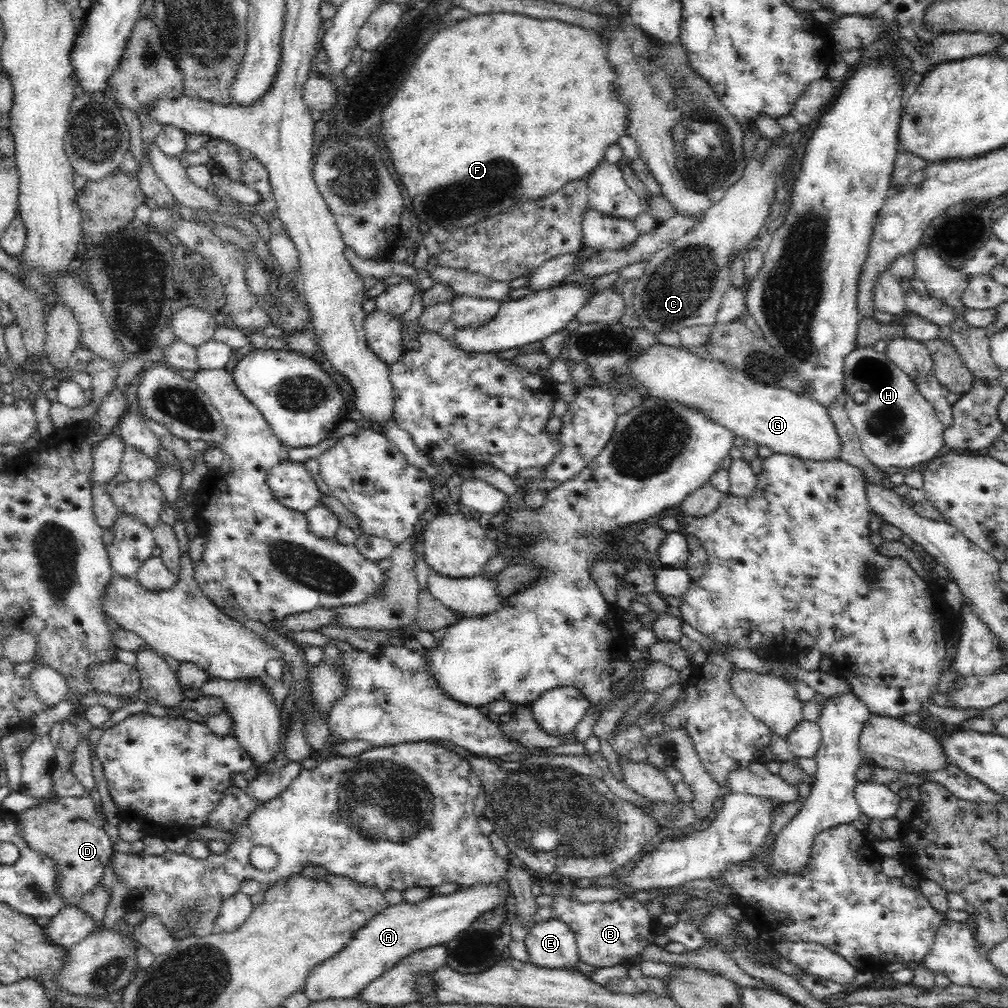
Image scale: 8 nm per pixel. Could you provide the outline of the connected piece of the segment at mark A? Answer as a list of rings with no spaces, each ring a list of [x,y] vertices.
[[[505,879],[496,884],[496,886],[476,886],[468,888],[466,891],[459,889],[448,895],[434,895],[421,900],[416,904],[400,903],[388,905],[380,914],[368,921],[355,935],[344,949],[340,950],[332,959],[320,963],[319,966],[312,968],[304,984],[304,995],[310,1003],[316,1003],[326,1000],[352,999],[358,998],[363,989],[366,989],[377,977],[395,968],[402,960],[410,957],[412,954],[426,950],[433,945],[445,945],[450,942],[456,934],[466,930],[472,922],[476,921],[480,914],[496,908],[500,902],[508,897],[510,887]]]

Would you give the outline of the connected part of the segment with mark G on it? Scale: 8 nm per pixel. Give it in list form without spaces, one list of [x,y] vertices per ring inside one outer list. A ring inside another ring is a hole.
[[[660,342],[640,358],[632,360],[630,367],[634,379],[648,387],[650,397],[677,400],[701,408],[751,445],[768,446],[776,454],[793,456],[802,461],[828,463],[841,460],[840,435],[828,409],[810,396],[758,384],[737,372],[728,372],[717,362],[702,360],[681,347]]]

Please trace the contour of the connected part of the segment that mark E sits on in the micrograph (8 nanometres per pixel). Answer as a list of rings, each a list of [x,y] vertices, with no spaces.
[[[550,918],[536,922],[523,942],[528,951],[528,963],[537,968],[571,969],[579,960],[573,932],[561,920]]]

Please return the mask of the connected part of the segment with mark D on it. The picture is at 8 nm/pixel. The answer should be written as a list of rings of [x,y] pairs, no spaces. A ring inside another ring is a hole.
[[[92,796],[59,797],[11,815],[29,850],[53,863],[55,891],[63,906],[76,904],[102,880],[114,843],[100,825]]]

